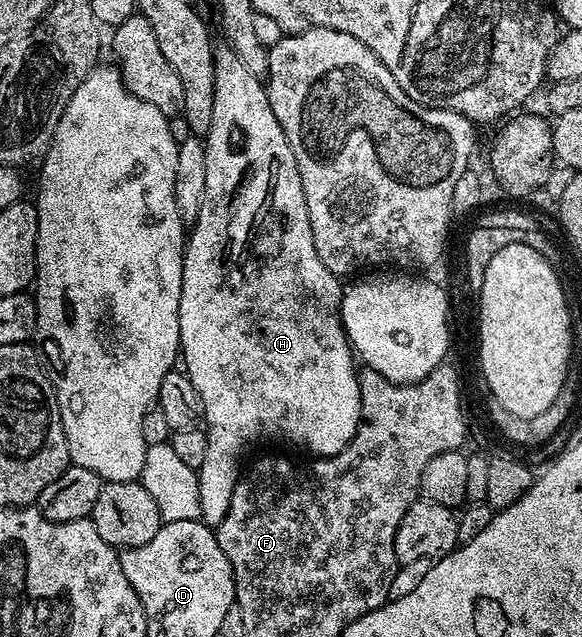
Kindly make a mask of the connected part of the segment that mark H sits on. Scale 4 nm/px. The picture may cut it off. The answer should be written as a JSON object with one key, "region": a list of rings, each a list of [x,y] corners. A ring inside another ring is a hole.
{"region":[[[227,44],[217,45],[215,47],[216,55],[214,56],[214,120],[210,120],[210,132],[206,135],[206,141],[203,143],[206,160],[206,192],[202,196],[202,208],[198,212],[196,221],[191,227],[190,233],[186,238],[184,247],[184,267],[182,268],[182,296],[180,297],[180,354],[182,355],[182,366],[186,371],[188,378],[194,384],[194,388],[198,388],[198,396],[202,396],[202,404],[204,412],[202,415],[203,421],[208,421],[206,425],[206,433],[208,435],[208,443],[206,444],[206,460],[202,460],[202,468],[198,472],[198,497],[201,501],[201,514],[199,521],[205,526],[216,527],[222,524],[222,520],[226,516],[226,512],[230,508],[230,500],[234,496],[234,488],[236,483],[242,477],[242,466],[240,470],[240,453],[247,448],[251,442],[256,442],[260,437],[264,438],[285,438],[288,442],[293,442],[296,446],[305,446],[316,458],[329,458],[338,452],[342,452],[342,448],[346,448],[346,444],[352,442],[354,432],[360,423],[360,409],[362,408],[362,396],[360,395],[360,375],[358,373],[358,362],[354,357],[352,344],[348,340],[348,331],[344,329],[344,323],[340,320],[338,313],[340,309],[340,293],[342,290],[342,282],[337,275],[330,272],[330,268],[326,268],[326,264],[322,264],[322,260],[318,260],[318,252],[314,248],[314,236],[310,232],[310,216],[306,212],[306,196],[302,192],[302,180],[298,176],[298,164],[294,160],[294,152],[290,148],[290,144],[286,140],[286,132],[282,132],[282,124],[278,124],[278,120],[274,118],[274,108],[270,108],[270,100],[268,99],[268,91],[265,83],[262,81],[261,75],[250,72],[250,68],[246,68],[246,64],[242,64],[242,60],[238,60],[238,56],[232,51],[231,46]]]}

